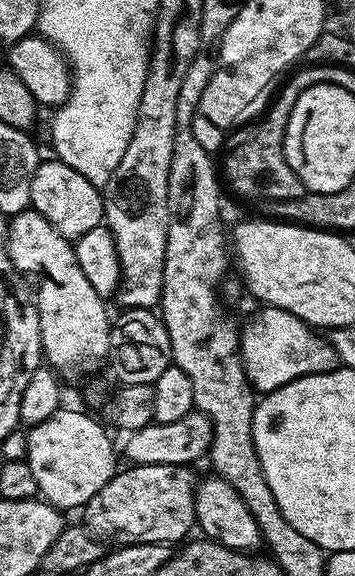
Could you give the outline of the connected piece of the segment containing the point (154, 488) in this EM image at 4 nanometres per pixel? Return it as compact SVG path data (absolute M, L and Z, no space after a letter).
M135 464L123 467L115 472L104 490L92 494L92 498L86 503L86 529L93 536L114 546L140 542L174 546L185 541L191 535L190 527L193 529L196 524L194 470L184 464Z

